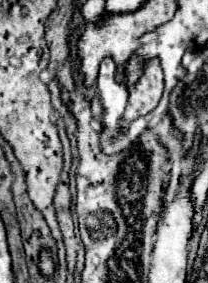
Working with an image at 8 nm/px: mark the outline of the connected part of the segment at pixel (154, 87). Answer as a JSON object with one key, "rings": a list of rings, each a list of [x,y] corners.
{"rings":[[[157,59],[149,61],[143,65],[143,77],[139,79],[139,83],[135,83],[128,87],[129,98],[127,109],[123,113],[123,119],[119,124],[119,131],[125,133],[131,125],[131,121],[135,121],[141,115],[147,115],[149,111],[153,111],[161,99],[163,93],[163,71]]]}

